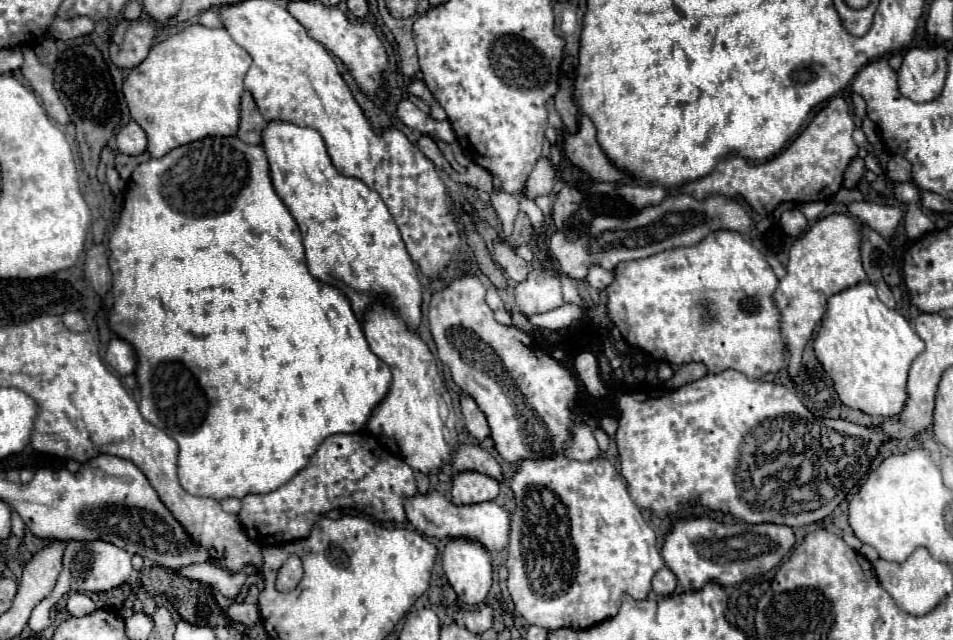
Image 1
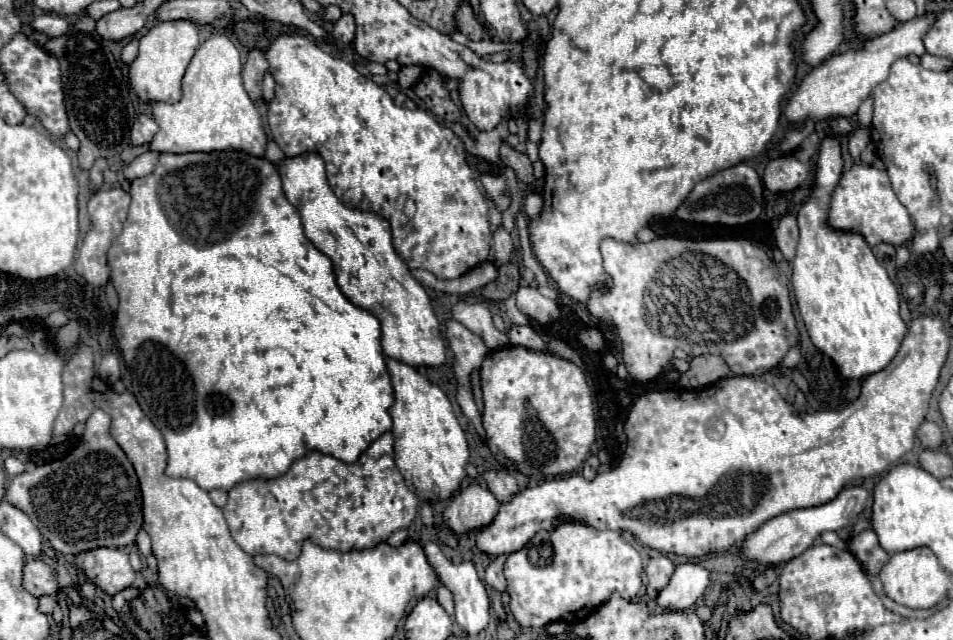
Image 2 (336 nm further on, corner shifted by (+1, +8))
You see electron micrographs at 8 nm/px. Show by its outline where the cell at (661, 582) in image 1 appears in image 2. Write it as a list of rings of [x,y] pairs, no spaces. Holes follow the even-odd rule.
[[[653,556],[645,568],[647,578],[649,578],[649,586],[655,590],[663,590],[669,582],[673,570],[675,570],[675,564],[667,556]]]

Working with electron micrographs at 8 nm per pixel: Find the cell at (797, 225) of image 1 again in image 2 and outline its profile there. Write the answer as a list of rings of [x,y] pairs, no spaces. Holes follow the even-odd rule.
[[[785,214],[775,228],[775,242],[783,256],[791,262],[795,258],[795,248],[799,242],[799,228],[795,214]]]

